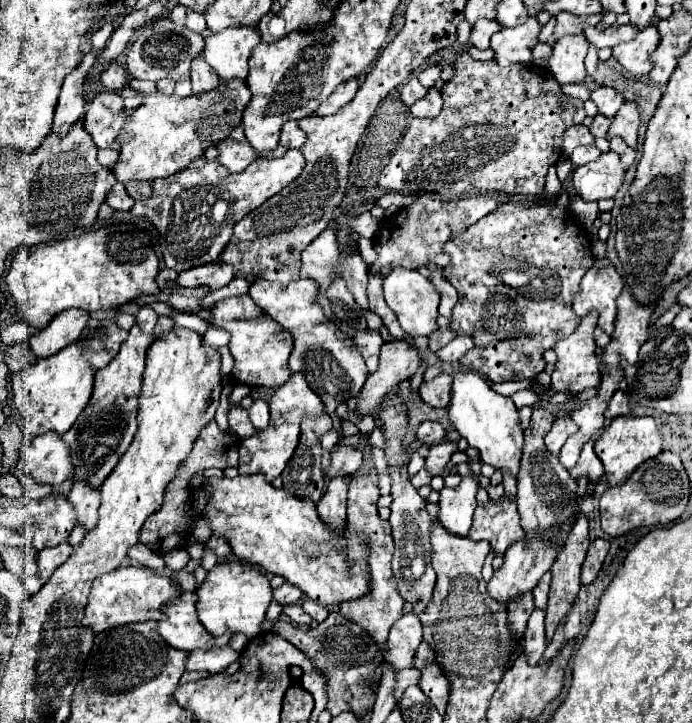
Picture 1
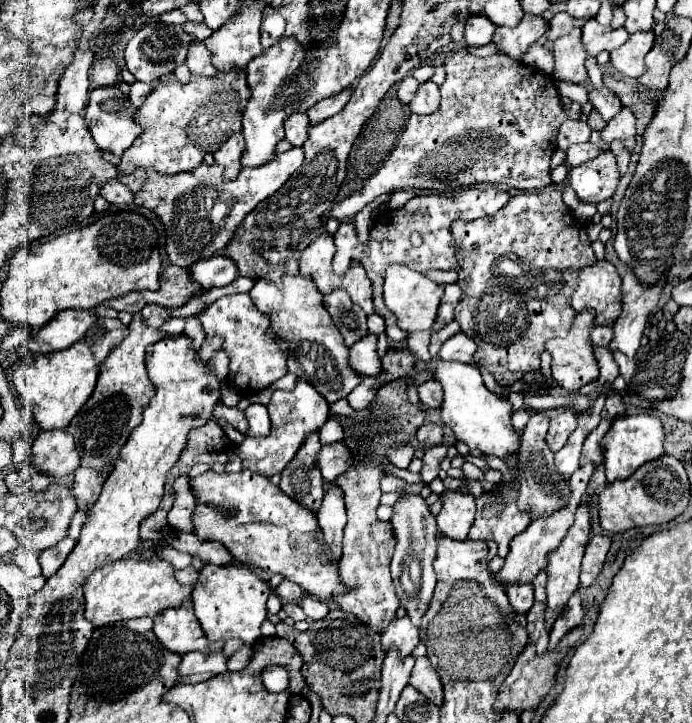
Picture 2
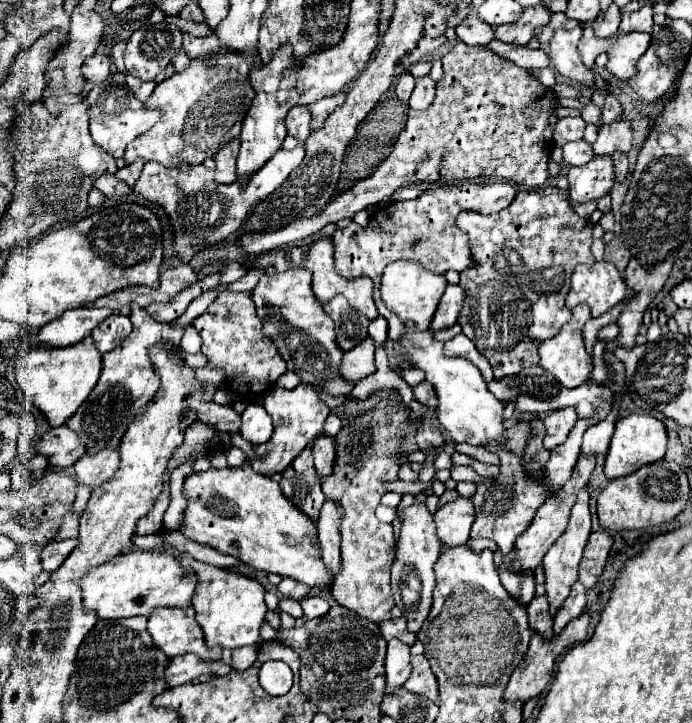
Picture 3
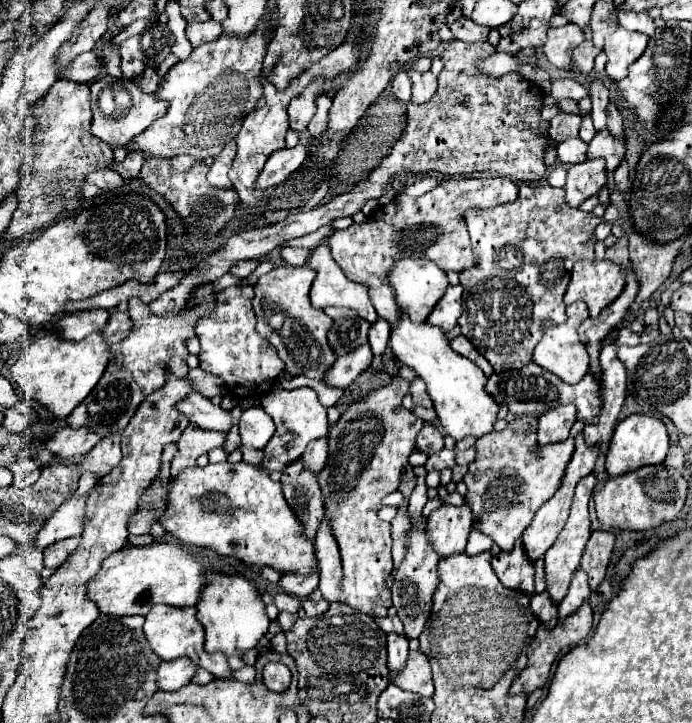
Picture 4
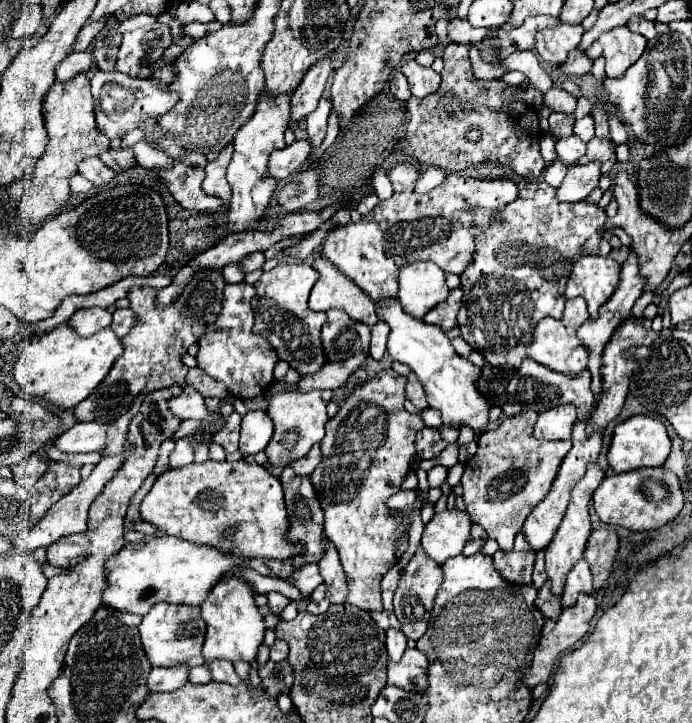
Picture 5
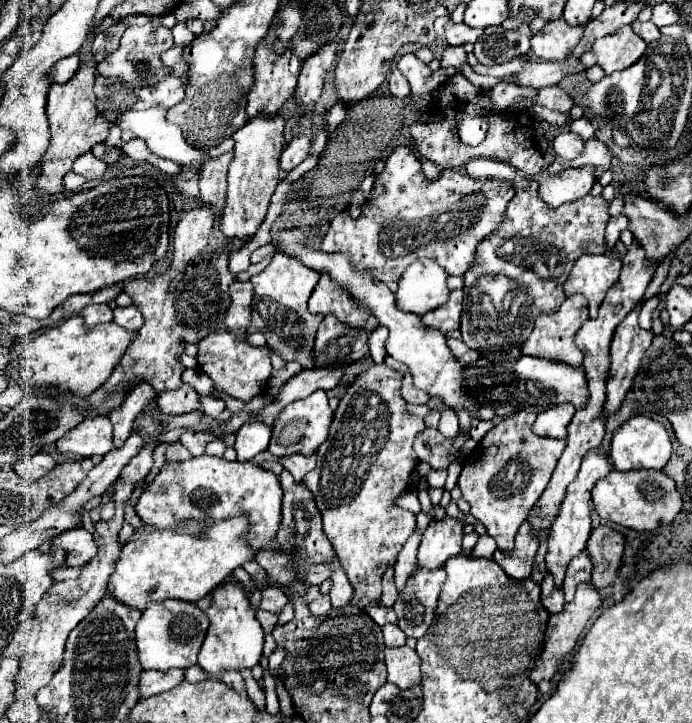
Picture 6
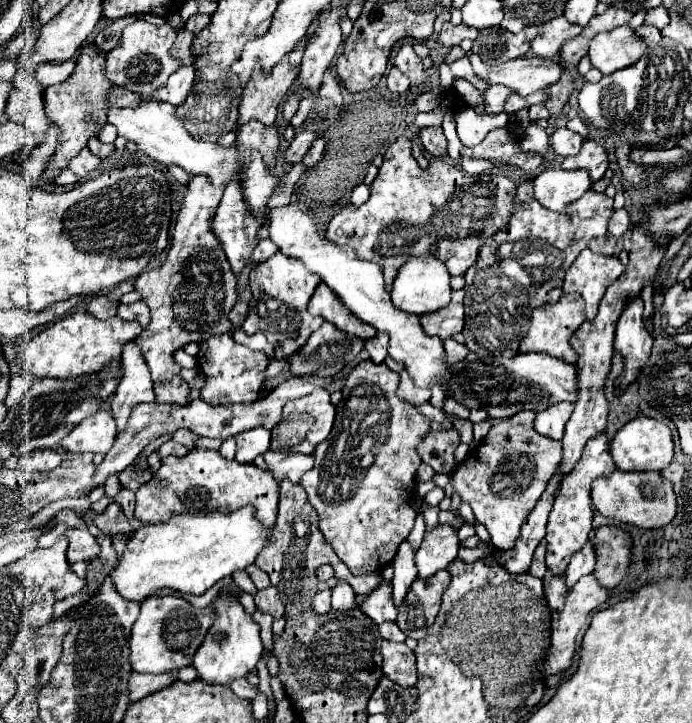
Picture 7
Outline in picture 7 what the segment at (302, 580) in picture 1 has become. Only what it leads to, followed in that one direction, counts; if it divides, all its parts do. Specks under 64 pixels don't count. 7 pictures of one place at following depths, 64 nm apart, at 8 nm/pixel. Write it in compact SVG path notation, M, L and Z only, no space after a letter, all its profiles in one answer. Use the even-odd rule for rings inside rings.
M194 448L186 456L166 456L162 466L150 482L136 490L134 518L140 522L166 522L172 514L196 514L196 512L232 512L240 506L254 504L256 518L264 526L274 526L278 512L278 482L268 470L260 470L254 464L240 464L226 460L216 450Z

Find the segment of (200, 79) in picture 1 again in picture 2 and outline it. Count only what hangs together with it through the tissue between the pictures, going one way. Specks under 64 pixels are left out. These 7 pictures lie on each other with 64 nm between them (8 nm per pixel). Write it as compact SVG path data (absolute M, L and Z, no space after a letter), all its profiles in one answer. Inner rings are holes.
M202 40L192 42L192 48L188 48L186 64L192 74L202 74L202 76L216 76L216 68L212 64L212 54L208 52L206 44Z

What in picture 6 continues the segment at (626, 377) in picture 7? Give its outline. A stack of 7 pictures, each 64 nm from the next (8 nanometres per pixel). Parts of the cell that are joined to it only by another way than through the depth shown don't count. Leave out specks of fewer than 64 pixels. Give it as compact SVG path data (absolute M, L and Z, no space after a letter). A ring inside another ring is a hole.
M636 304L636 308L618 324L616 328L616 334L614 334L614 340L612 340L612 346L610 346L610 376L608 376L608 384L606 384L606 404L604 404L604 416L616 412L626 396L626 392L632 388L634 384L634 378L636 378L636 372L644 360L644 354L652 342L652 332L648 330L642 330L640 324L638 324L638 314L640 314L640 306L642 304Z

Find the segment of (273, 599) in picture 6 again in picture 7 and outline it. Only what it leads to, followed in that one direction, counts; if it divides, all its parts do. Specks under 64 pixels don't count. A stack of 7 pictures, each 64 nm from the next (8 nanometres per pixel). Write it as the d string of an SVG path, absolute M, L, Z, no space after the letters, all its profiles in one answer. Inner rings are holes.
M268 586L266 590L260 590L254 596L254 602L256 602L256 608L260 612L268 612L274 618L282 618L284 616L284 606L282 606L280 596L278 596L278 590L274 586Z

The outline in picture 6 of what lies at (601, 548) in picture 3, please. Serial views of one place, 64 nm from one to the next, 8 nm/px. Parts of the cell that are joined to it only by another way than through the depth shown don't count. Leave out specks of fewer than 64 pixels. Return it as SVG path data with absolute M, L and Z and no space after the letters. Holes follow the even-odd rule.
M598 526L592 530L586 550L594 564L592 584L596 588L610 586L616 580L618 568L622 564L624 536L610 526Z

